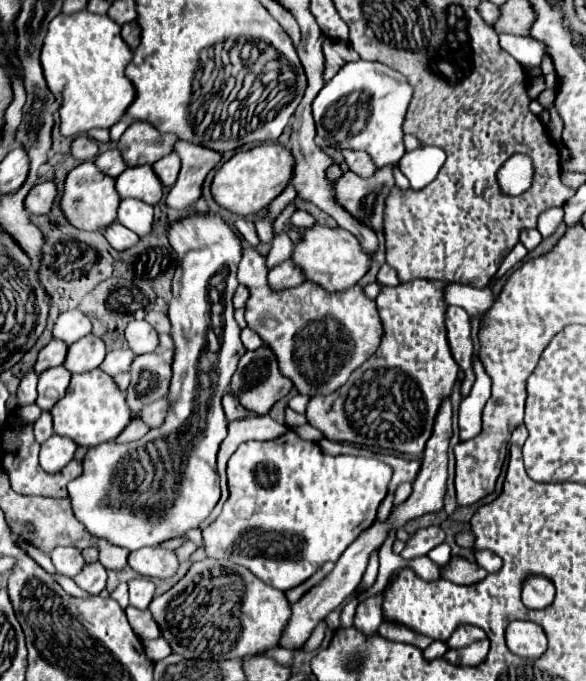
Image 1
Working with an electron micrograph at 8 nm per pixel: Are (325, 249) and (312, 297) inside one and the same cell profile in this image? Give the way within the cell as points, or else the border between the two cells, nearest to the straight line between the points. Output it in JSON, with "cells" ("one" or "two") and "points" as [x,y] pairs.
{"cells":"two","points":[[305,281],[311,282],[319,287],[319,289],[329,293],[345,292],[348,288],[358,285]]}

